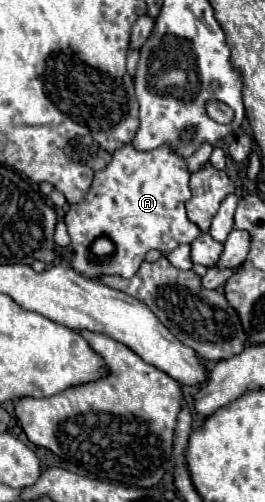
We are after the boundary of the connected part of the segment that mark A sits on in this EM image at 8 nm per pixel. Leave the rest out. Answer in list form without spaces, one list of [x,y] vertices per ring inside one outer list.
[[[130,144],[122,146],[118,152],[114,152],[112,162],[102,172],[94,174],[94,184],[86,200],[82,204],[70,206],[68,214],[64,216],[70,244],[60,250],[60,258],[66,260],[68,254],[72,254],[68,258],[70,266],[90,280],[98,280],[100,276],[132,278],[138,272],[140,264],[146,260],[148,250],[154,248],[168,254],[176,246],[188,244],[190,240],[198,238],[202,234],[200,228],[186,218],[186,202],[192,196],[188,180],[190,172],[186,168],[186,162],[170,152],[168,146],[160,146],[150,152],[138,152],[130,148]]]

